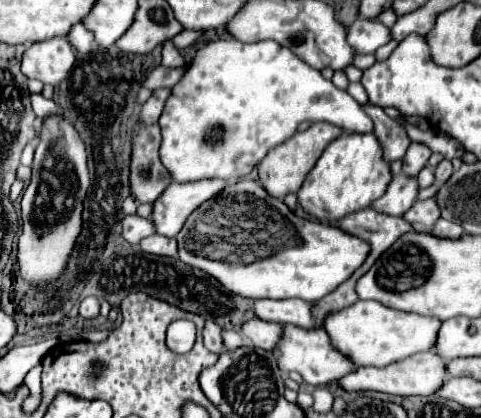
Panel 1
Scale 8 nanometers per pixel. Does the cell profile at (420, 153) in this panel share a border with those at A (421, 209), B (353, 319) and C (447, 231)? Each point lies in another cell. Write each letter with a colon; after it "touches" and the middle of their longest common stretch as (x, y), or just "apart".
A: apart
B: apart
C: apart

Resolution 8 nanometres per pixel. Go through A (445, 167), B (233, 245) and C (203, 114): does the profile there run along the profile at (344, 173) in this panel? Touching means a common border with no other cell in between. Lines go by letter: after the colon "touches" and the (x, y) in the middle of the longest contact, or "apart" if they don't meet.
A: apart
B: touches (323, 223)
C: touches (360, 133)

